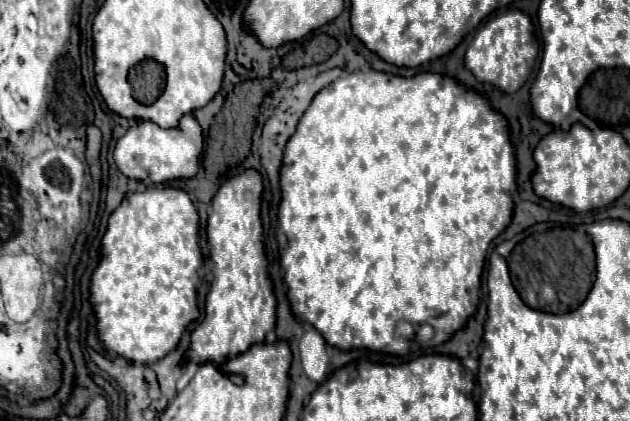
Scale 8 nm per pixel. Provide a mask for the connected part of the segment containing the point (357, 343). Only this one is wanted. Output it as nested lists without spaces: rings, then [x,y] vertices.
[[[357,70],[351,72],[343,78],[337,78],[335,82],[329,84],[329,88],[323,88],[315,98],[313,104],[305,110],[305,116],[301,118],[301,124],[297,126],[297,132],[291,136],[287,148],[285,148],[285,156],[283,156],[283,168],[281,168],[281,204],[279,204],[279,232],[277,232],[277,242],[279,242],[279,250],[281,250],[281,264],[285,268],[285,282],[287,282],[287,296],[291,302],[291,308],[295,312],[295,316],[299,316],[301,320],[307,320],[309,324],[313,324],[323,338],[331,344],[337,346],[341,350],[349,350],[349,348],[367,348],[367,350],[383,350],[383,352],[391,352],[391,346],[397,344],[397,336],[395,336],[395,326],[399,320],[407,320],[413,326],[421,326],[421,324],[431,324],[435,328],[435,336],[433,336],[433,346],[445,342],[449,336],[453,336],[457,330],[461,330],[467,324],[467,318],[475,314],[477,310],[477,302],[479,302],[479,290],[481,290],[481,276],[485,267],[485,260],[488,248],[491,242],[509,226],[511,216],[513,216],[513,188],[515,184],[515,176],[517,176],[517,162],[515,162],[515,148],[511,144],[509,138],[509,122],[507,118],[493,110],[489,98],[479,92],[471,92],[467,90],[463,84],[459,84],[457,80],[453,80],[451,76],[441,76],[441,74],[431,74],[431,72],[421,72],[415,74],[411,78],[403,78],[403,76],[395,76],[395,74],[387,74],[387,72],[377,72],[377,70]]]

